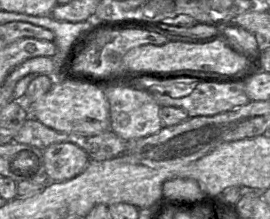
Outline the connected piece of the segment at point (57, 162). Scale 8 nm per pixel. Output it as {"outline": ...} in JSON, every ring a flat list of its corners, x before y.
{"outline":[[55,143,43,150,43,160,50,181,63,182,79,175,90,158,75,144]]}

